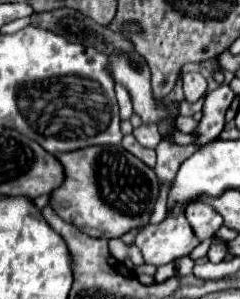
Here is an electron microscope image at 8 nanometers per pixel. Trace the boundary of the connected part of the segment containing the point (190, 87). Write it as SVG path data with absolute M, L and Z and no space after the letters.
M183 73L183 91L185 99L193 103L207 93L207 81L199 73Z

